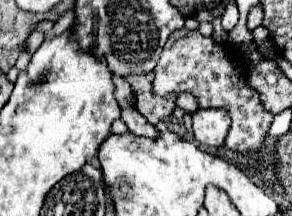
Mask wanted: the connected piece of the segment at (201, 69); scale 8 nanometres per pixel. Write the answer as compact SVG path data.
M181 28L169 36L159 64L155 66L153 86L155 94L159 96L169 92L193 92L199 98L199 108L225 108L233 120L225 146L241 154L259 150L273 122L273 114L261 106L259 94L245 84L245 70L241 70L241 62L235 58L229 46L217 46L213 38L205 38L203 34L187 28Z

